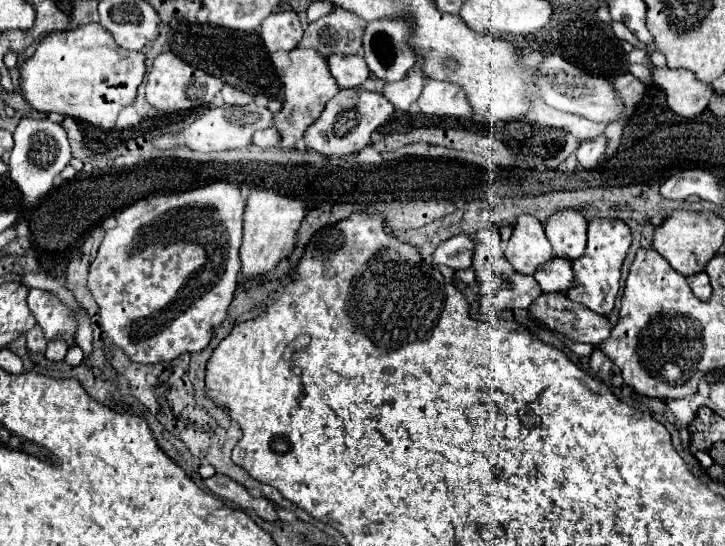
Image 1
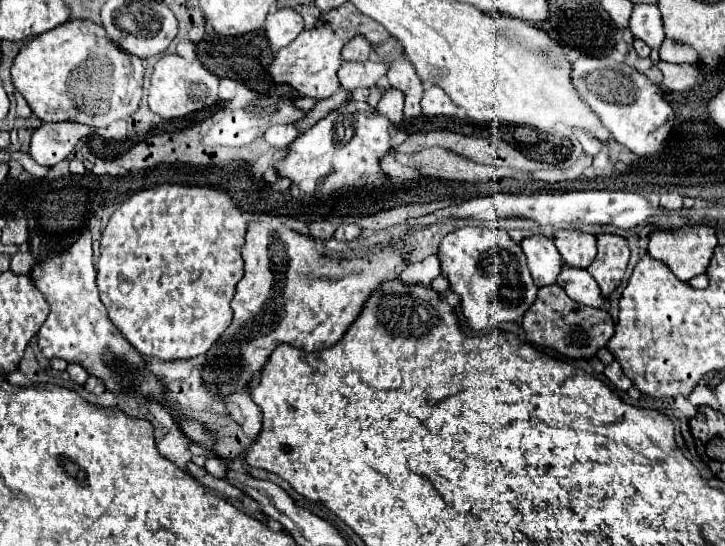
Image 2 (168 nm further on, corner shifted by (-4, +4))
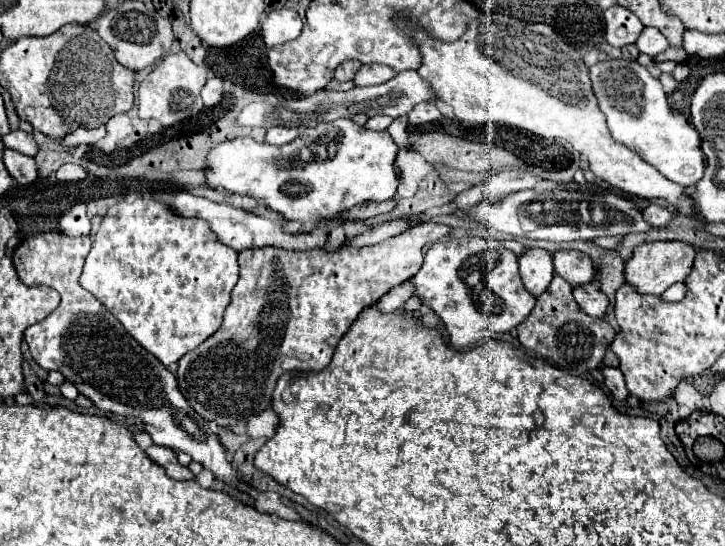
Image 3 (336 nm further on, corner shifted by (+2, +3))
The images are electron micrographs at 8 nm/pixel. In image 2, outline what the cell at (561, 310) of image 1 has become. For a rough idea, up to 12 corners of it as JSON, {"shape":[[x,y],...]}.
{"shape":[[539,288],[523,316],[527,340],[589,360],[615,324],[607,310]]}

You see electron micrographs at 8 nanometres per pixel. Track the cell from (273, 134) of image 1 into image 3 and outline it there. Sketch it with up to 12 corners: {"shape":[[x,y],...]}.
{"shape":[[271,127],[265,143],[285,145],[299,135],[297,127]]}

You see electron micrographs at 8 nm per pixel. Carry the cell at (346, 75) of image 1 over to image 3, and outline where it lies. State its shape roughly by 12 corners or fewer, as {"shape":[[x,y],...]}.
{"shape":[[363,65],[355,87],[381,85],[395,75],[387,65]]}

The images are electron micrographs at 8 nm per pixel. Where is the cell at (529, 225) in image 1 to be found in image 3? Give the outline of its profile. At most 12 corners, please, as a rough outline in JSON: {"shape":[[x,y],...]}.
{"shape":[[525,249],[519,273],[527,291],[541,295],[555,275],[551,253]]}

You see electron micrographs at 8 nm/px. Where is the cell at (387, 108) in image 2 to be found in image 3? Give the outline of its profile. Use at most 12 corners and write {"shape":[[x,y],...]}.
{"shape":[[385,115],[371,117],[367,121],[369,129],[385,131],[393,123],[393,117]]}

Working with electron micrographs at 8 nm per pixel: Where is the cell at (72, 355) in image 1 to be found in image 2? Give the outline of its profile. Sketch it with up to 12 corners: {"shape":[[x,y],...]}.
{"shape":[[77,364],[67,366],[71,382],[85,386],[87,372]]}

